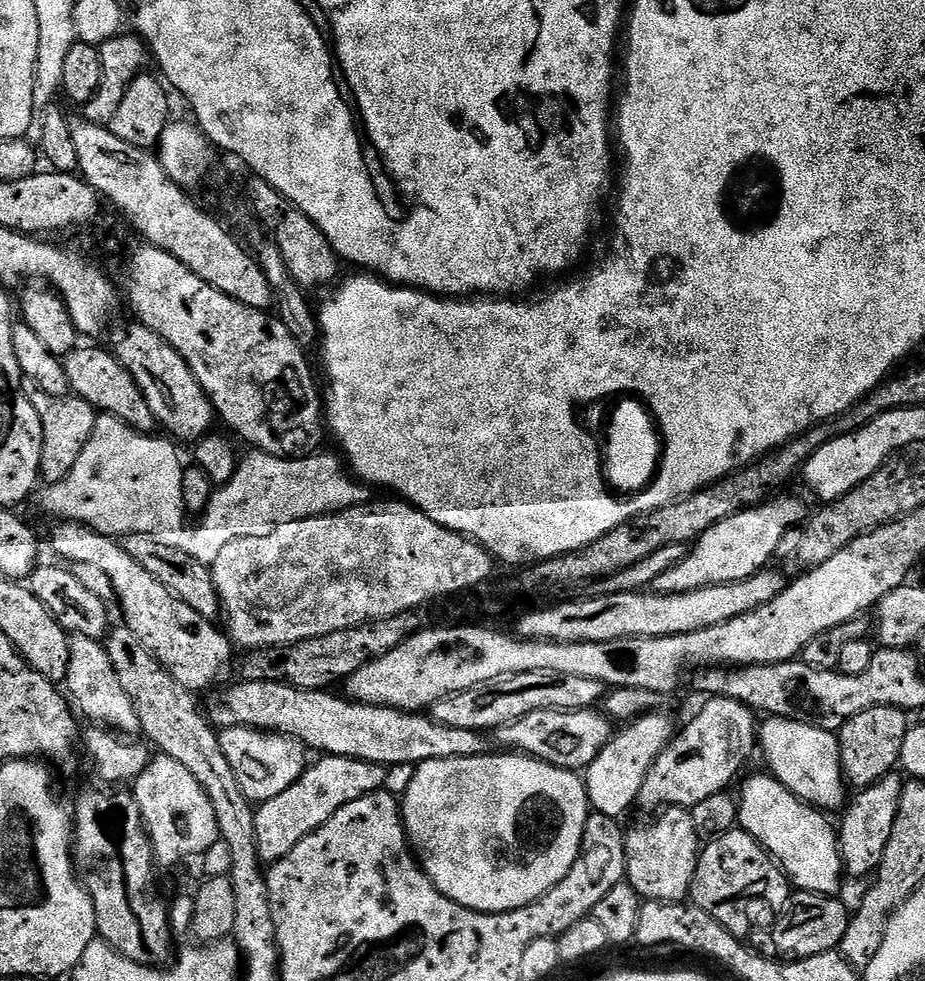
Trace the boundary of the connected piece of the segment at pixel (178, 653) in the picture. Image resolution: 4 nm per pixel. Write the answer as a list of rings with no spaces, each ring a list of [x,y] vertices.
[[[57,524],[60,525],[52,532],[52,548],[61,556],[59,559],[69,560],[64,562],[72,566],[93,564],[106,573],[115,597],[120,598],[120,608],[124,611],[123,623],[138,634],[142,646],[158,658],[161,666],[194,694],[201,694],[207,688],[215,689],[221,683],[219,680],[232,668],[234,645],[227,631],[220,629],[219,632],[213,621],[175,596],[154,574],[150,574],[150,570],[146,570],[146,566],[142,566],[142,562],[126,554],[119,539],[103,536],[85,524]]]

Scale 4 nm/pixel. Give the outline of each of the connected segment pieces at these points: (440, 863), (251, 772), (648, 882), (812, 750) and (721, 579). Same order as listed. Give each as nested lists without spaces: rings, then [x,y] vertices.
[[[485,754],[474,758],[450,758],[449,760],[431,760],[425,764],[416,765],[414,782],[410,782],[410,790],[402,797],[402,815],[404,831],[408,833],[408,843],[424,873],[434,882],[434,886],[446,898],[458,902],[475,912],[512,912],[516,908],[526,906],[532,900],[537,900],[542,894],[550,891],[555,884],[562,882],[580,856],[580,843],[586,826],[586,818],[590,811],[588,792],[579,780],[575,771],[567,768],[555,768],[545,760],[537,760],[523,754],[500,754],[492,756]]]
[[[225,728],[219,738],[223,753],[230,766],[234,766],[238,784],[253,802],[278,798],[282,790],[290,790],[310,763],[305,745],[280,732],[265,732],[263,728]]]
[[[665,807],[656,818],[656,821],[648,818],[641,828],[627,829],[626,882],[634,886],[636,893],[644,900],[678,904],[689,899],[696,862],[702,851],[702,838],[696,833],[689,809]]]
[[[773,716],[765,721],[758,728],[758,748],[764,751],[767,771],[805,804],[821,810],[843,809],[846,804],[846,781],[840,765],[837,733],[781,716]]]
[[[777,495],[763,504],[749,506],[744,512],[734,514],[706,530],[706,534],[702,534],[691,545],[688,556],[682,558],[678,566],[654,578],[651,591],[662,594],[689,592],[715,584],[745,580],[756,572],[767,569],[768,559],[775,557],[775,550],[782,536],[791,528],[803,525],[810,515],[810,508],[802,501],[784,495]]]

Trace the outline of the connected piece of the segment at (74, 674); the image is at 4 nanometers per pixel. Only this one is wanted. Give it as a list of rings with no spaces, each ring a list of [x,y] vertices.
[[[73,635],[71,642],[70,670],[66,681],[66,692],[78,712],[78,707],[80,707],[79,715],[81,717],[83,717],[82,715],[89,716],[97,725],[115,730],[120,734],[139,733],[141,729],[138,710],[134,708],[134,702],[130,702],[130,694],[126,694],[126,690],[122,686],[122,682],[114,670],[114,662],[110,662],[107,647],[99,640],[91,640],[78,635]]]

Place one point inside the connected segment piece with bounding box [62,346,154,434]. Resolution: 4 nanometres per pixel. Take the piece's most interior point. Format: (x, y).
(95, 374)

